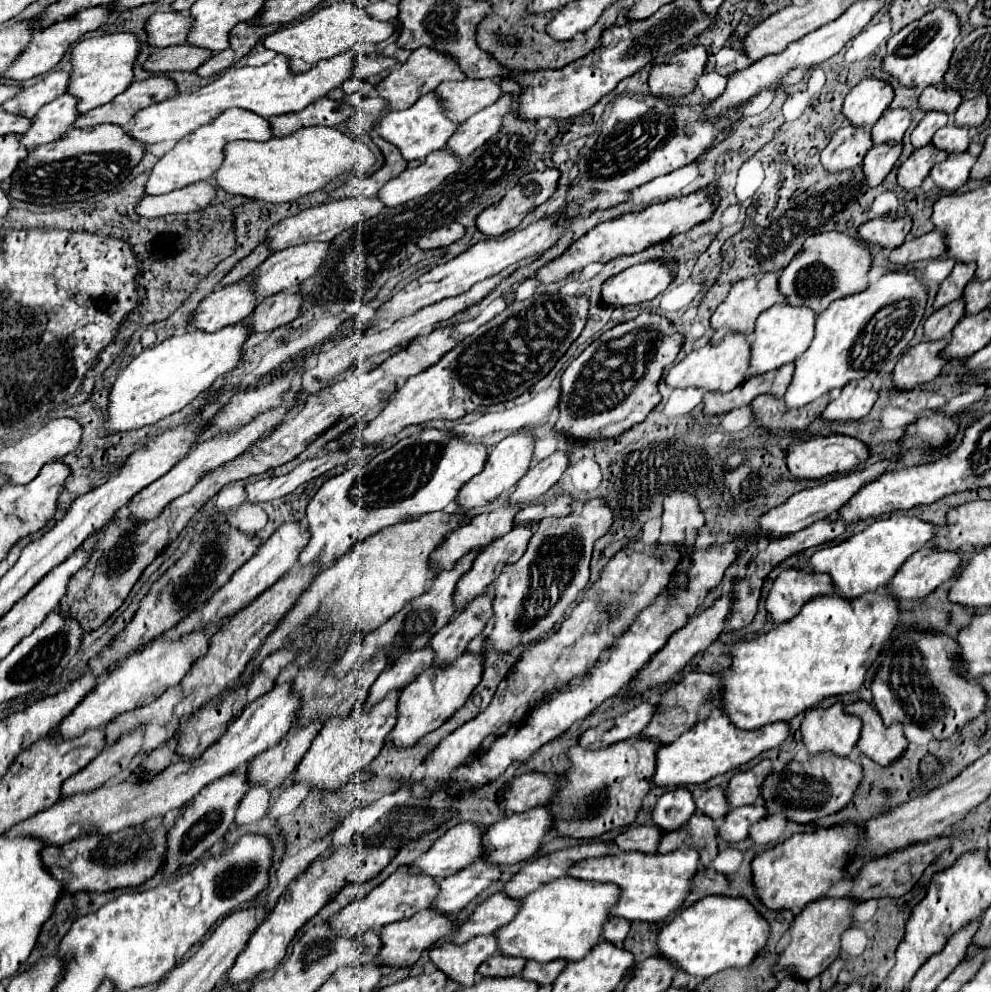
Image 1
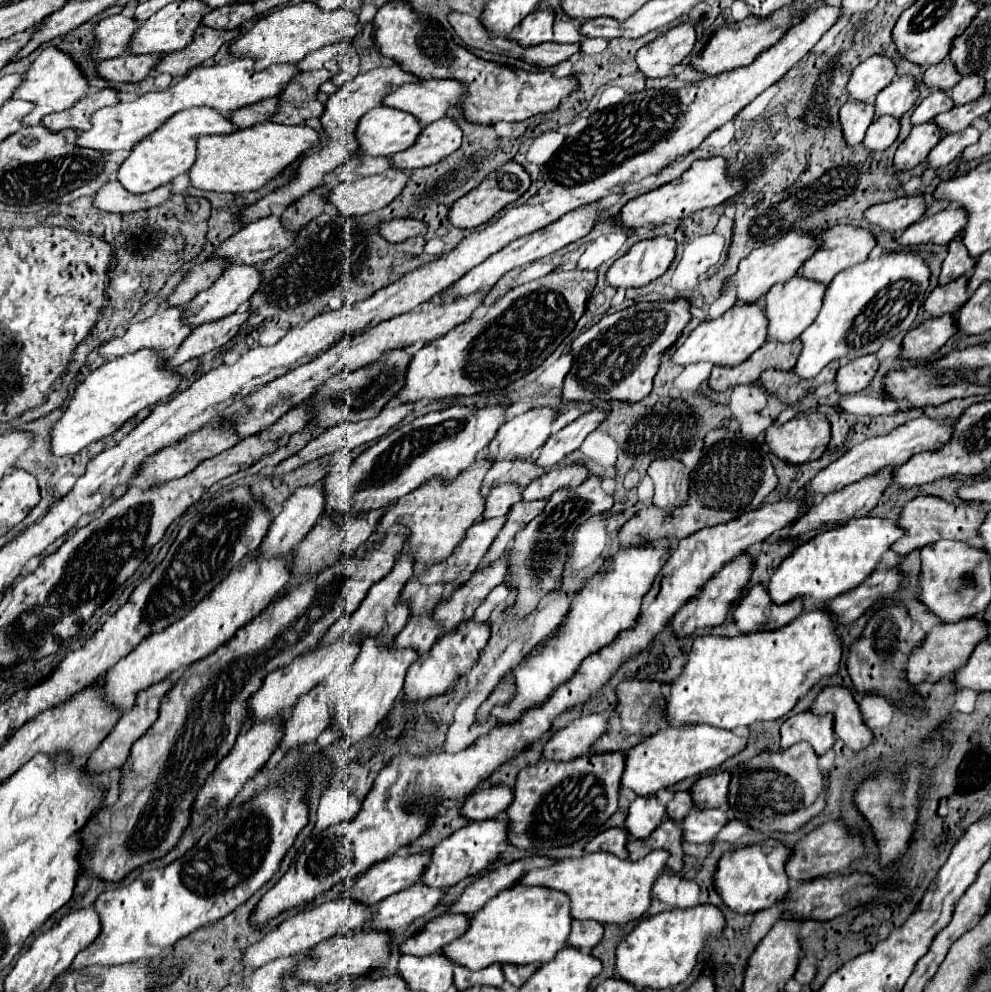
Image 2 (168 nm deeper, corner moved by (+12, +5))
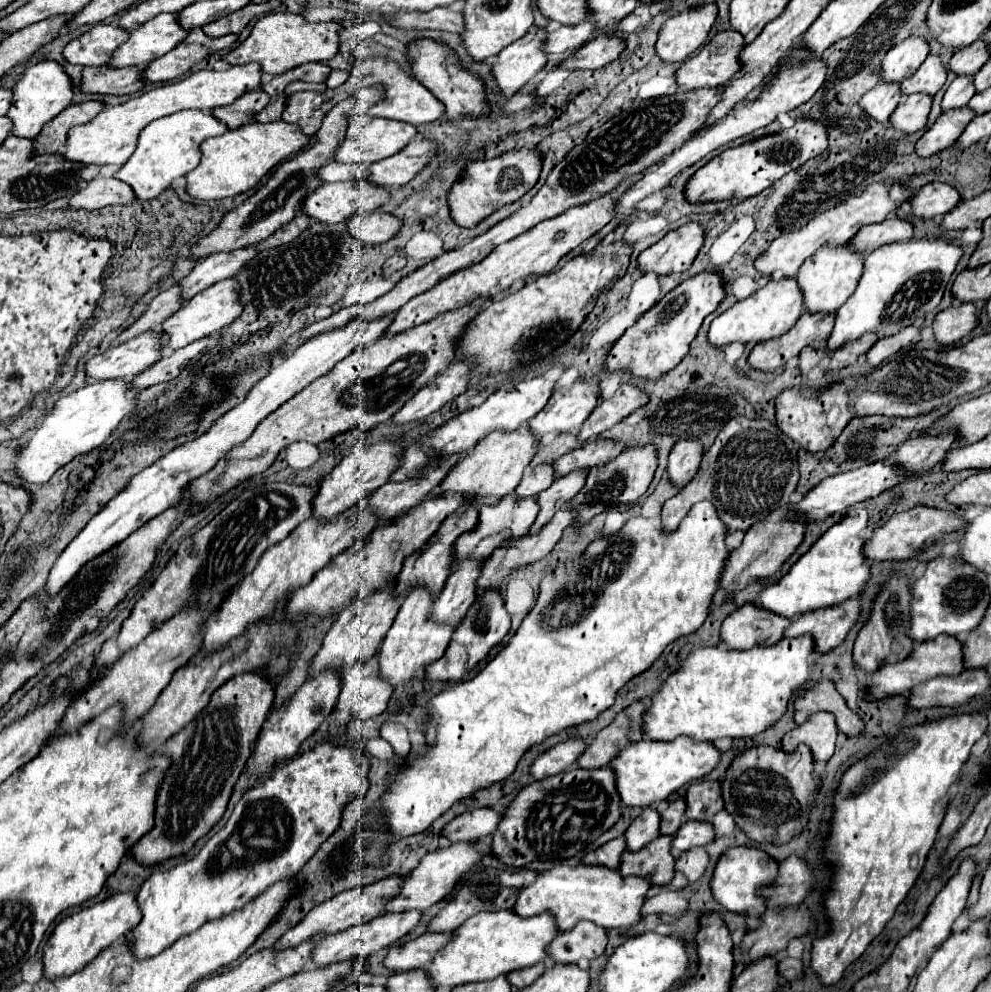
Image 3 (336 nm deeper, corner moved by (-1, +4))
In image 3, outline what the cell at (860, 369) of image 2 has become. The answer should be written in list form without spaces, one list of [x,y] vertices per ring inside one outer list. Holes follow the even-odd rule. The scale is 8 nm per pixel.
[[[906,327],[906,331],[900,331],[898,335],[892,335],[890,339],[880,339],[866,353],[866,365],[872,367],[872,369],[876,369],[884,361],[888,361],[892,355],[900,353],[900,349],[916,343],[918,339],[920,339],[920,331],[916,327]]]

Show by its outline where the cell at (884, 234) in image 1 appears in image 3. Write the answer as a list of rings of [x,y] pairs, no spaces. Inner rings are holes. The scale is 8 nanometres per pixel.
[[[928,183],[916,195],[912,195],[910,203],[910,217],[920,219],[934,219],[938,221],[942,215],[952,211],[960,201],[960,195],[952,191],[946,183]]]

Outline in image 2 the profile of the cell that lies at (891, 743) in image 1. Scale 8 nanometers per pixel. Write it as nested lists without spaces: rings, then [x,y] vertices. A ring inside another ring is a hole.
[[[825,686],[809,710],[813,714],[833,714],[835,734],[845,742],[847,748],[863,750],[873,742],[873,732],[863,724],[859,706],[847,688]]]

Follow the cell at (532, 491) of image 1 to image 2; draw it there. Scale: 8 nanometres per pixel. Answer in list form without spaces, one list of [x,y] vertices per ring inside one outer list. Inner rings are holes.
[[[593,408],[591,412],[585,412],[583,416],[579,416],[573,424],[567,424],[559,432],[551,434],[543,446],[543,452],[537,458],[537,464],[545,468],[559,464],[567,454],[577,450],[581,442],[605,420],[605,414],[607,412]]]

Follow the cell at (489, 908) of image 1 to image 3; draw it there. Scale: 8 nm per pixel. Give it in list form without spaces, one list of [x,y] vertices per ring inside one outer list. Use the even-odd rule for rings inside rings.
[[[428,931],[418,939],[406,941],[404,945],[392,947],[384,959],[384,965],[390,971],[408,971],[408,969],[428,969],[434,955],[452,939],[452,933],[434,933]]]

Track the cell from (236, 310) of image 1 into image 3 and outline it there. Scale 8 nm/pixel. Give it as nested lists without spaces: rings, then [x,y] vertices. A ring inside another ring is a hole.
[[[146,331],[118,347],[110,347],[86,361],[86,375],[92,381],[132,379],[162,359],[166,339],[164,331]]]

